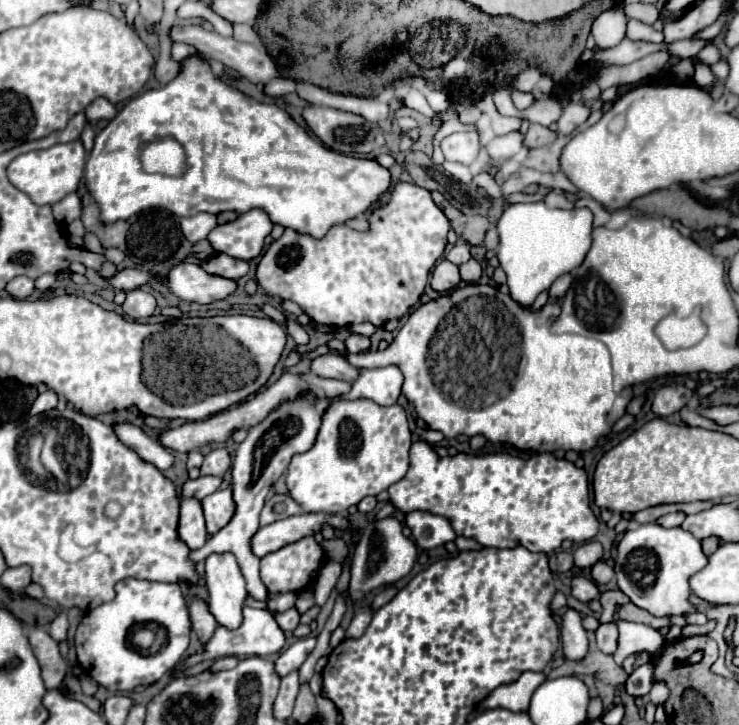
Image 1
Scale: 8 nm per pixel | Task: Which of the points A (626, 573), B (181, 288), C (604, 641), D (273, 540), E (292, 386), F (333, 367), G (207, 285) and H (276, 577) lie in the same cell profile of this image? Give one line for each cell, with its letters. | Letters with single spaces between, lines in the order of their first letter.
A
B G
C
D
E
F
H

